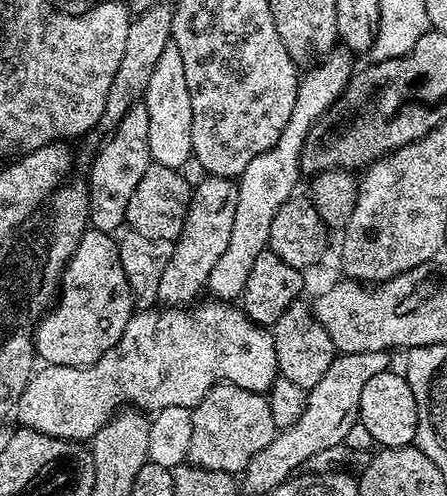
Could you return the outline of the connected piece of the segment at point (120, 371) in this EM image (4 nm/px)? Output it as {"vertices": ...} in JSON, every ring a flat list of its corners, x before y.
{"vertices":[[210,300,207,306,196,305,189,308,166,306,139,309,128,320,128,328,124,328,117,344,90,366,43,365,18,398,16,418,18,414,22,421,19,423,49,438,82,444,93,439,94,434,100,432,100,428,116,412,126,407,142,412,157,412,164,408,191,409,198,406,210,389,220,382,231,382,245,390,266,394,279,376,273,333,255,324,244,311,229,301]]}

